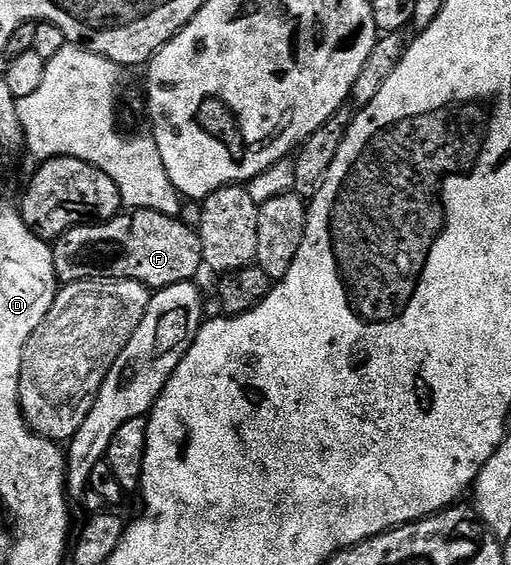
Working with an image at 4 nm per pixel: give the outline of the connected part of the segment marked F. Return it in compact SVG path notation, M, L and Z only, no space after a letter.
M143 208L113 216L103 224L82 224L79 228L68 230L64 236L59 236L53 241L52 247L59 285L81 280L135 280L151 290L157 290L193 281L194 275L204 268L202 243L191 225L189 228L178 216L165 216Z

